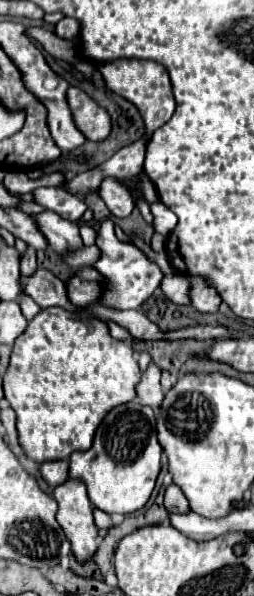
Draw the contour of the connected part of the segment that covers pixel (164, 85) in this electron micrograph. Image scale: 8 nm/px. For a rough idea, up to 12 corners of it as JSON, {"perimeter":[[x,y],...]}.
{"perimeter":[[155,61],[101,65],[109,91],[139,109],[147,135],[175,111],[169,73]]}

